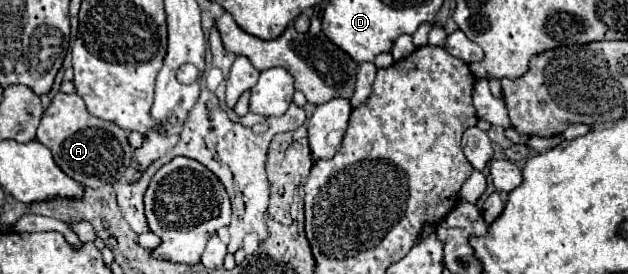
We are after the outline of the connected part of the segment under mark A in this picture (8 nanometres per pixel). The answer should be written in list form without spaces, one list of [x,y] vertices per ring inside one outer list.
[[[56,93],[50,107],[44,111],[42,123],[38,127],[38,141],[52,151],[56,165],[68,177],[92,189],[118,181],[128,169],[134,153],[134,149],[128,145],[126,133],[118,125],[90,115],[82,97],[76,93]]]

